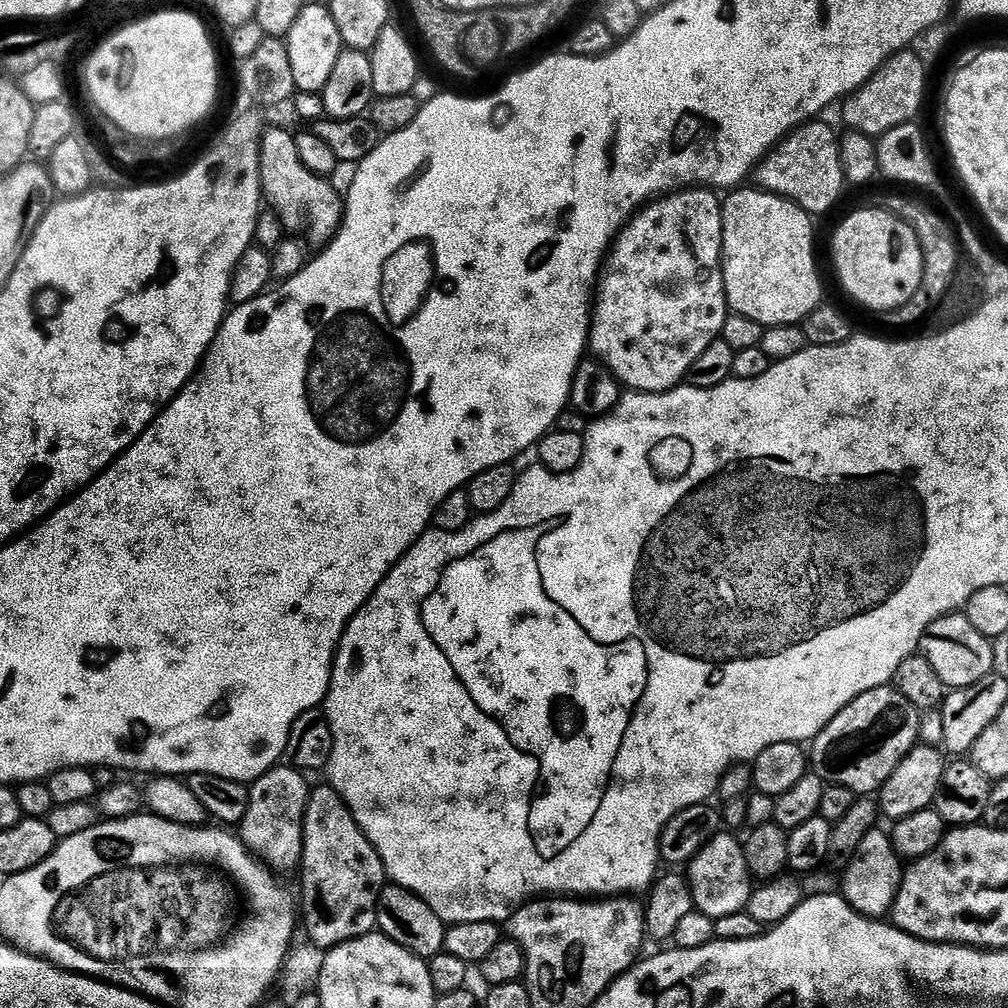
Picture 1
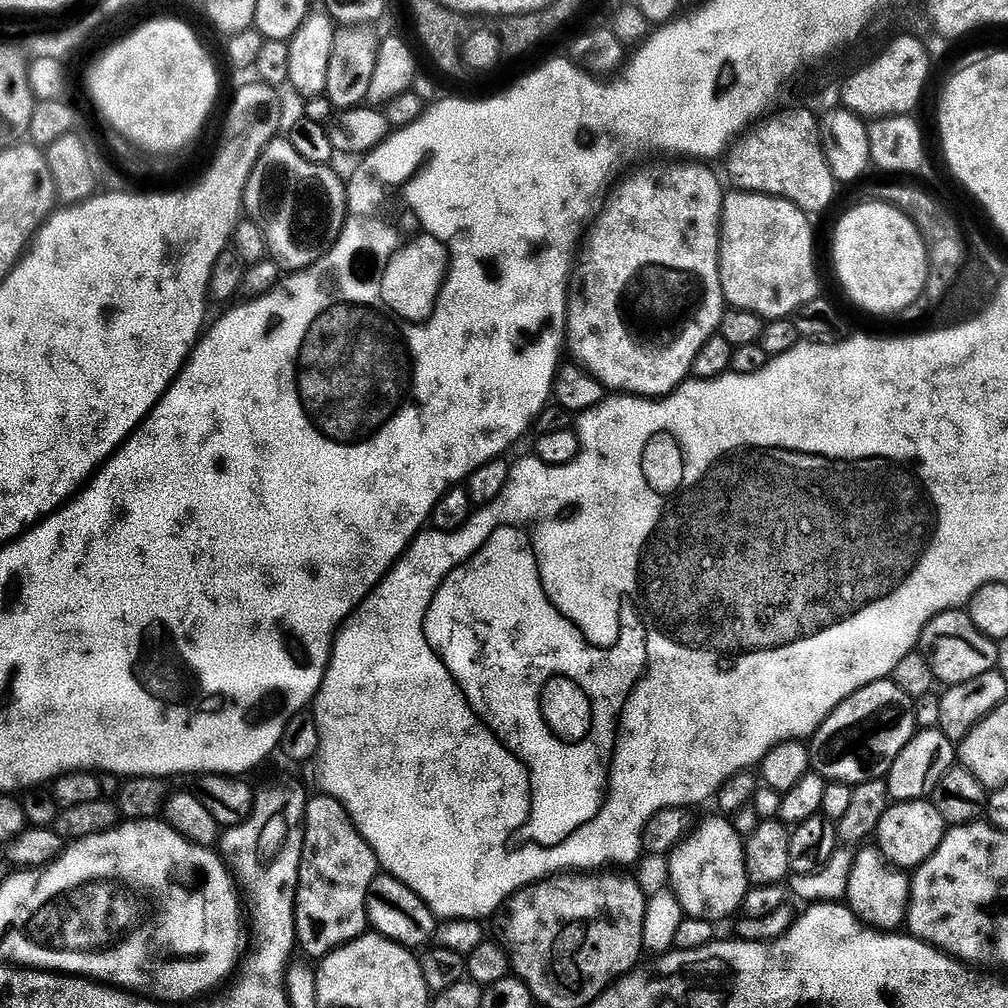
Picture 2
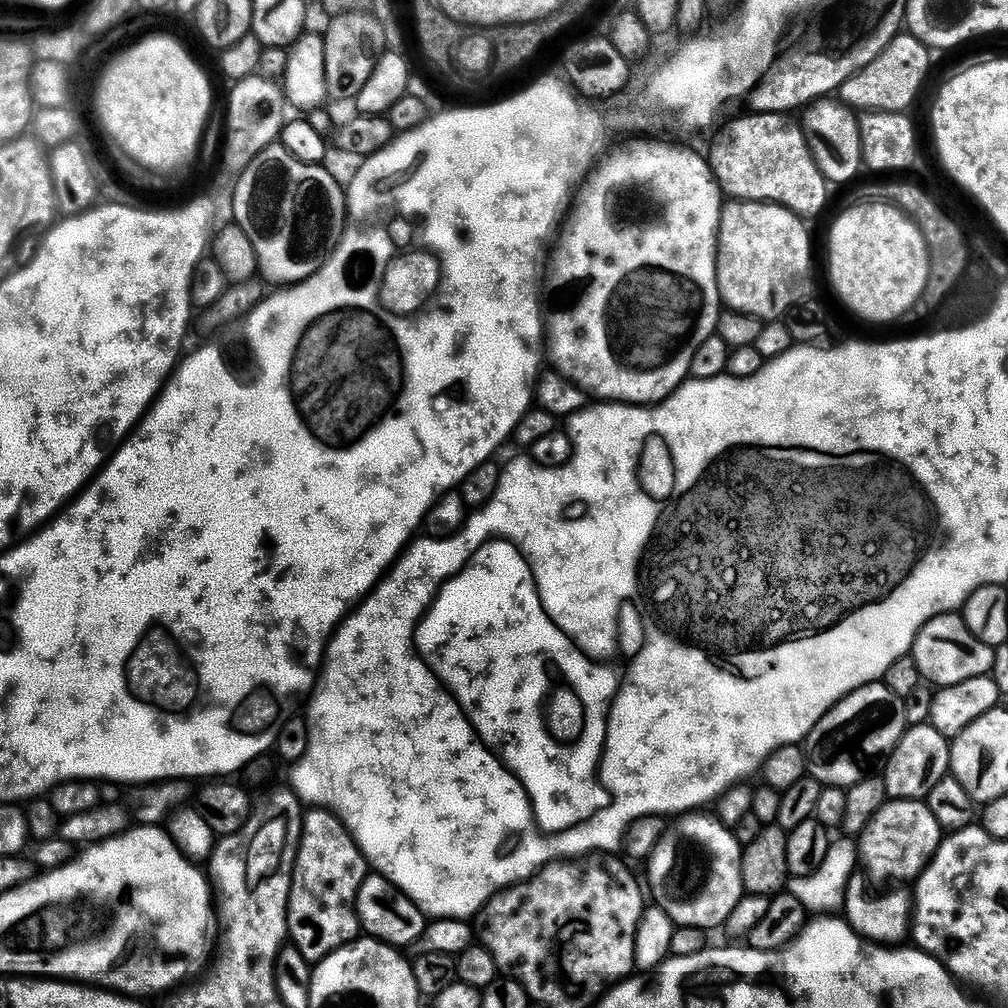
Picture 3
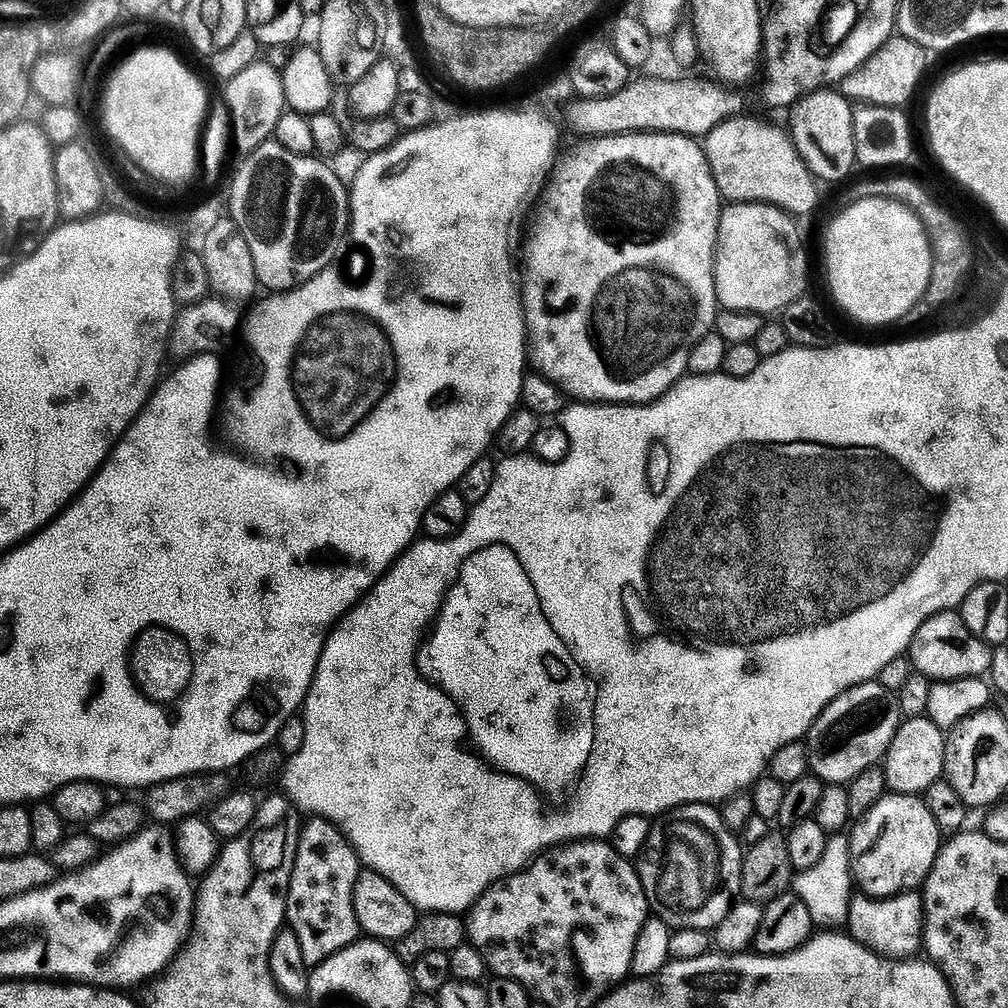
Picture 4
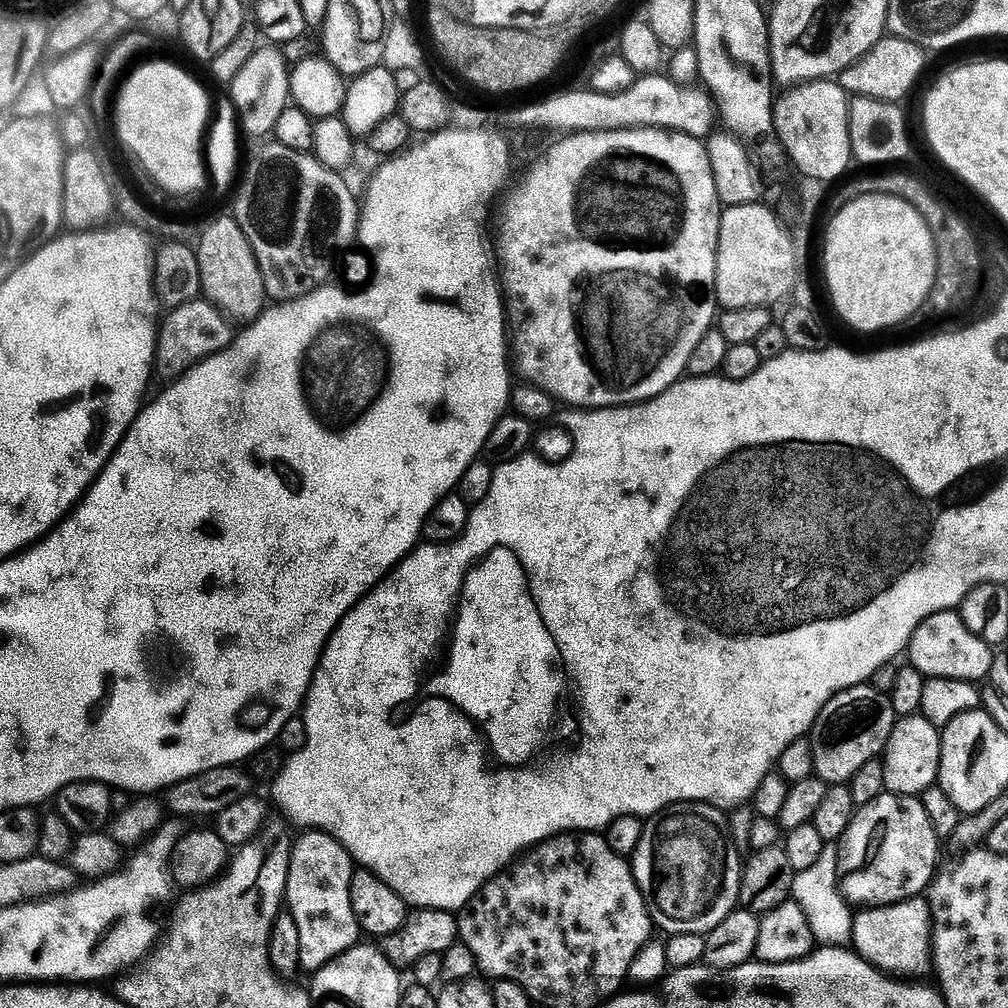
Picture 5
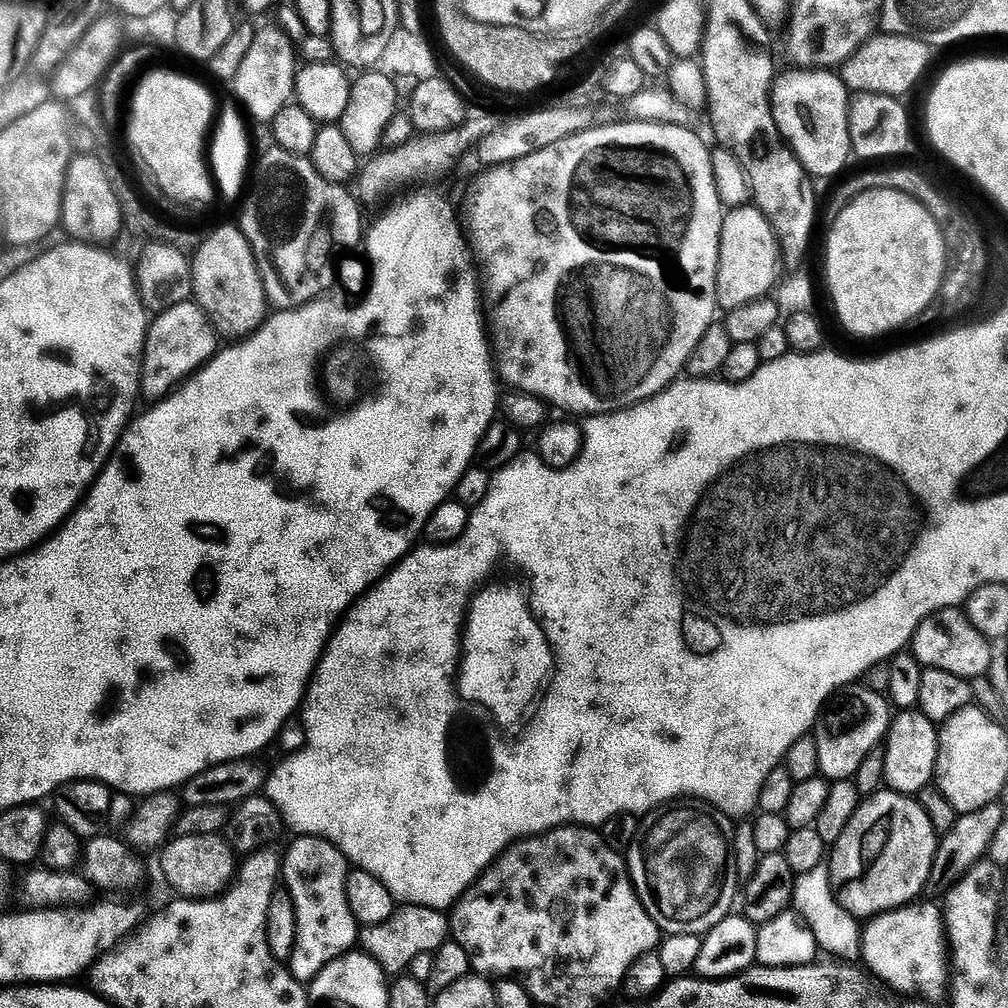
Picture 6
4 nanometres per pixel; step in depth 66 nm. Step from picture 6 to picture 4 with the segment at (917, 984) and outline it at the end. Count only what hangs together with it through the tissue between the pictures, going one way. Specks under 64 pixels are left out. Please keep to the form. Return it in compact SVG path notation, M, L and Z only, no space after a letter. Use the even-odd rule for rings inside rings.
M915 891L887 898L853 895L846 921L853 940L885 958L912 958L921 951L924 929L924 901Z

